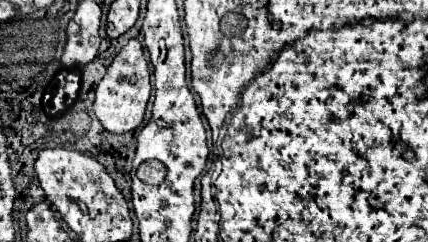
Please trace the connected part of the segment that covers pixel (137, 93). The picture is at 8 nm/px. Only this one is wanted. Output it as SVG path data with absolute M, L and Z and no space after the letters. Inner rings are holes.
M131 39L119 55L113 59L109 65L103 81L95 89L95 101L93 101L93 111L97 119L101 121L103 129L115 135L127 133L137 129L143 123L147 101L151 95L151 83L149 83L149 65L143 57L143 47L137 39Z

